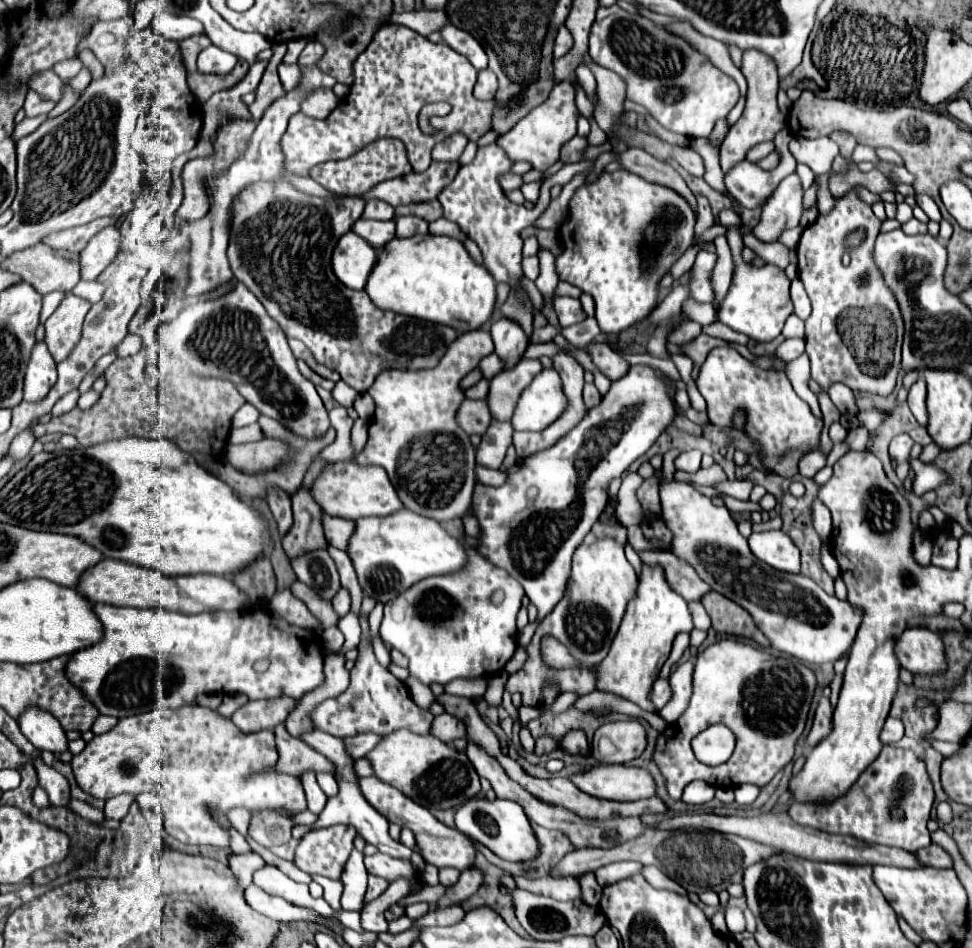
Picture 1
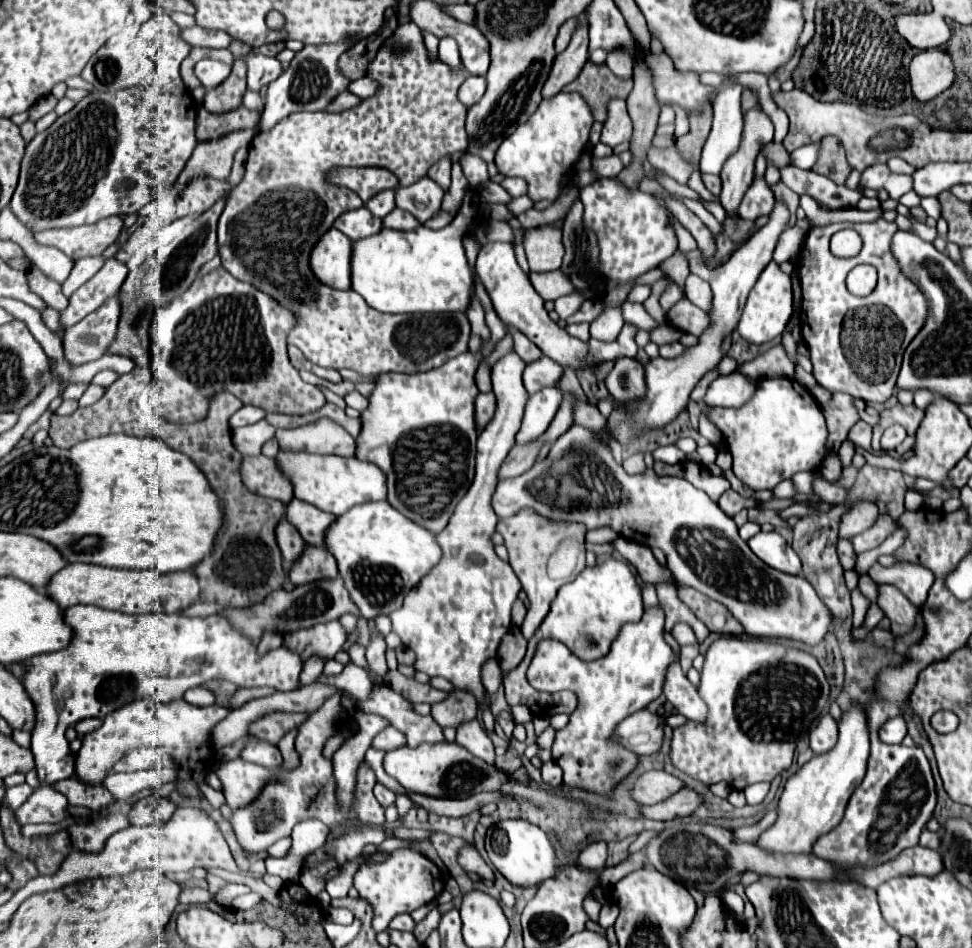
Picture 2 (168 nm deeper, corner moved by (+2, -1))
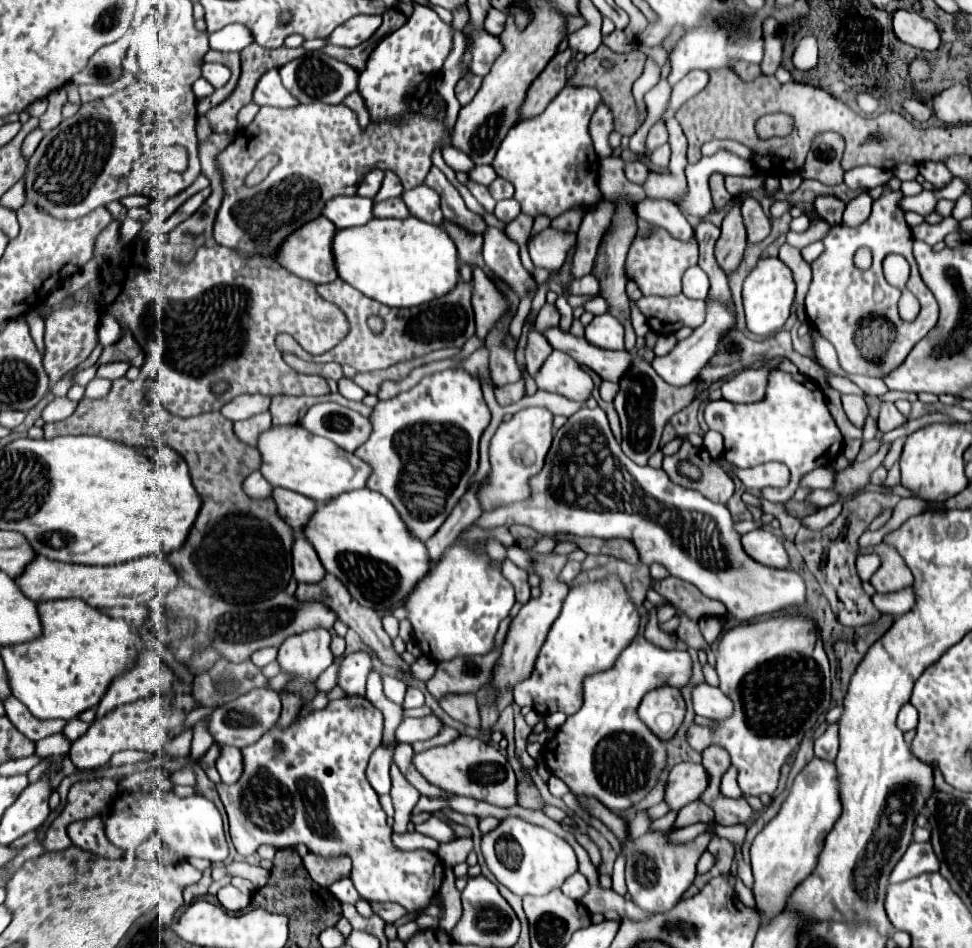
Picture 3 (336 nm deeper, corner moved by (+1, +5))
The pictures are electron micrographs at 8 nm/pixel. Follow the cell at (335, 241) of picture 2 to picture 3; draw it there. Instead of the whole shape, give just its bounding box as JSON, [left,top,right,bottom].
[276,216,338,284]

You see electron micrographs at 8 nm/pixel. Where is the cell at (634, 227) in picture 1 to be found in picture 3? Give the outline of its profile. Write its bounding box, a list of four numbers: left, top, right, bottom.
[586,316,624,350]

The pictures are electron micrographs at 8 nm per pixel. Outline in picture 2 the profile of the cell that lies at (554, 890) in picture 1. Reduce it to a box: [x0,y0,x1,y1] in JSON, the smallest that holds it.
[458,844,495,880]

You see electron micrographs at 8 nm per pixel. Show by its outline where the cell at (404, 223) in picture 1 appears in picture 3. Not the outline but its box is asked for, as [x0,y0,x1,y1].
[374,198,410,218]

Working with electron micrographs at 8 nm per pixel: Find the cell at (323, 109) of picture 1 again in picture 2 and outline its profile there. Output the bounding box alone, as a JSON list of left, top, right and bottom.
[325,92,359,112]

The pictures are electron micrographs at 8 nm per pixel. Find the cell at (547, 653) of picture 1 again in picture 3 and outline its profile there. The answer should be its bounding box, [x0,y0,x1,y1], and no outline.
[542,636,692,812]

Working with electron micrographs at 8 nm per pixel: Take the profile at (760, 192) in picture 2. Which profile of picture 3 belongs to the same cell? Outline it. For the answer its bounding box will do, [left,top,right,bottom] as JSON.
[742,196,770,246]

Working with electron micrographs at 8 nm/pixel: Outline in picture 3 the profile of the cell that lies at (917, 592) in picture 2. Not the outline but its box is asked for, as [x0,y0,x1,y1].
[872,588,914,616]

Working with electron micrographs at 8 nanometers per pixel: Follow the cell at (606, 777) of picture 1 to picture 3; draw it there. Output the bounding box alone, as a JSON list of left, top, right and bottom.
[666,762,708,810]

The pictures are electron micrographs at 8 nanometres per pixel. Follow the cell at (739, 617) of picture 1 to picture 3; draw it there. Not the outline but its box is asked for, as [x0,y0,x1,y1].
[652,576,726,620]

